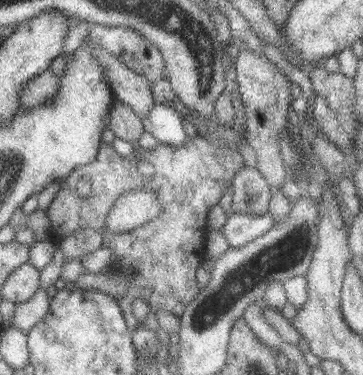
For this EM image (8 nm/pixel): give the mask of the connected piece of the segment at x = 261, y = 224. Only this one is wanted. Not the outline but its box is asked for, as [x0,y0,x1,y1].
[219,211,274,248]

